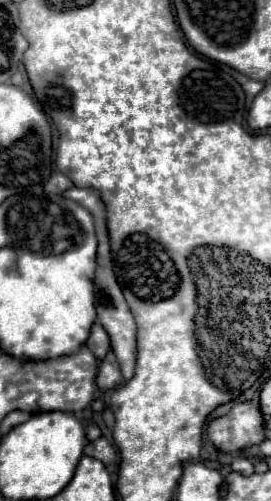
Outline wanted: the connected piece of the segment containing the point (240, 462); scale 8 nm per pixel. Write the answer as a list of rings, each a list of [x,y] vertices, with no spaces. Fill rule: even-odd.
[[[238,456],[238,458],[234,458],[234,462],[232,462],[232,470],[248,476],[248,474],[254,472],[254,464],[252,464],[246,456]]]

